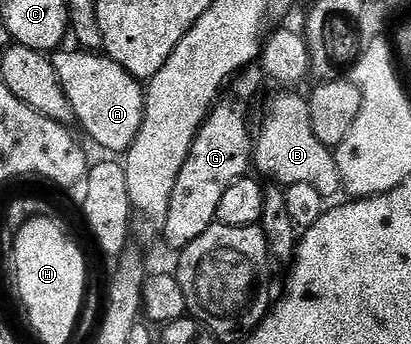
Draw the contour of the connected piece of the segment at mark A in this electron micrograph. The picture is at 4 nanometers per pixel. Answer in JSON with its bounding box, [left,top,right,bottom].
[50,49,145,153]

